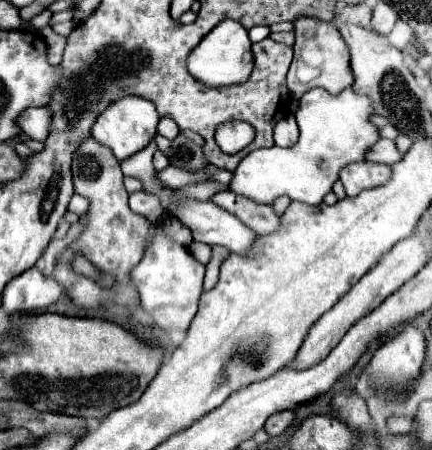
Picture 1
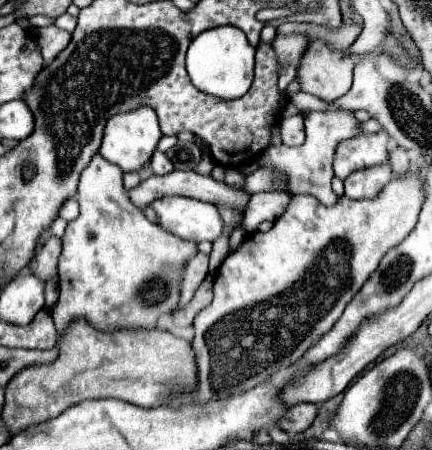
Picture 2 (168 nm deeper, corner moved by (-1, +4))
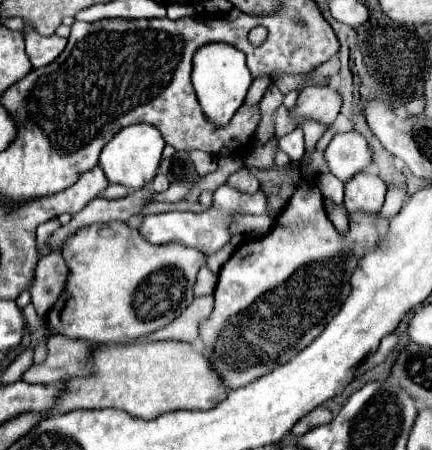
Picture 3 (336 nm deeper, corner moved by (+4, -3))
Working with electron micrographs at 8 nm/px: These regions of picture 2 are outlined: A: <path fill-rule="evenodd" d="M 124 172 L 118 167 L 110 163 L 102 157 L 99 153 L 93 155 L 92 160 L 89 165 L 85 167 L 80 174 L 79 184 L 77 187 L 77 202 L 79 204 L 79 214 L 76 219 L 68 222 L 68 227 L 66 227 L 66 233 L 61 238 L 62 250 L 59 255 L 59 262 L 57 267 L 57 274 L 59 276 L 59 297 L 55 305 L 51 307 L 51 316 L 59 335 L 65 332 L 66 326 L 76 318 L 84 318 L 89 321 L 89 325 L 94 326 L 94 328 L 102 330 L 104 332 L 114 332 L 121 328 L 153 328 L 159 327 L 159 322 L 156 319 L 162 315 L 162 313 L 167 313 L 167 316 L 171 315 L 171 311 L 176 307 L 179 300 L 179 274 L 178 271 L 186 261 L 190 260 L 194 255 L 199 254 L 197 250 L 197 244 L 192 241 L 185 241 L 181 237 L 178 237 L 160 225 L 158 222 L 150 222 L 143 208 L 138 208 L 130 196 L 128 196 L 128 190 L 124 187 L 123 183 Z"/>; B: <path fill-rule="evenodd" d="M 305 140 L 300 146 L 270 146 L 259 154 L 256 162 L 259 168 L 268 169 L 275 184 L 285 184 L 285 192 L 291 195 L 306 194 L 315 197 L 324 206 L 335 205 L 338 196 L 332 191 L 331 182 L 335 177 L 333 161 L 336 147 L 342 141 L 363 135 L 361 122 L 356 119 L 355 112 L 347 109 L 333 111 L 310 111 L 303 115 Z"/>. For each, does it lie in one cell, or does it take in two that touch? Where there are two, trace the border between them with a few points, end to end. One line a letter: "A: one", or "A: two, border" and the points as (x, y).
A: one
B: one

